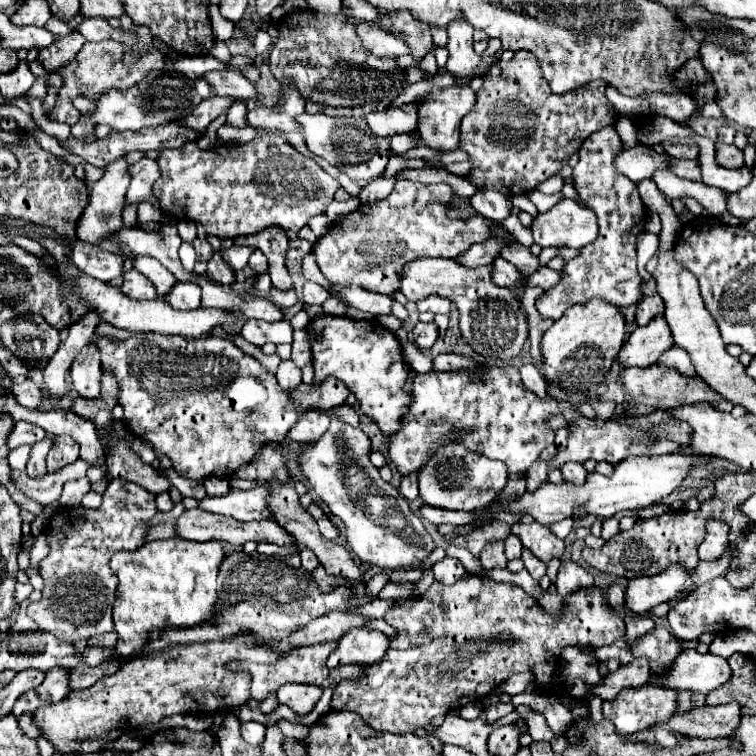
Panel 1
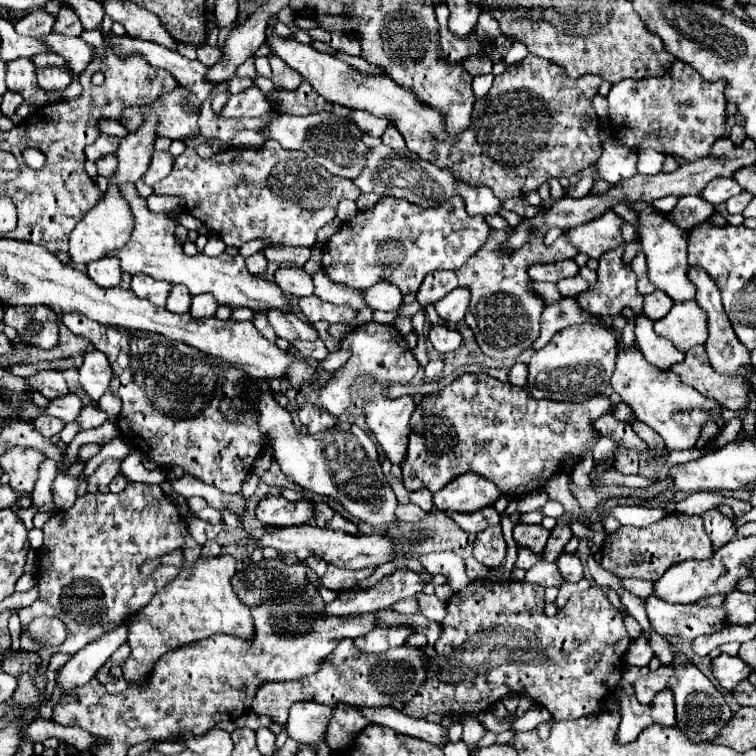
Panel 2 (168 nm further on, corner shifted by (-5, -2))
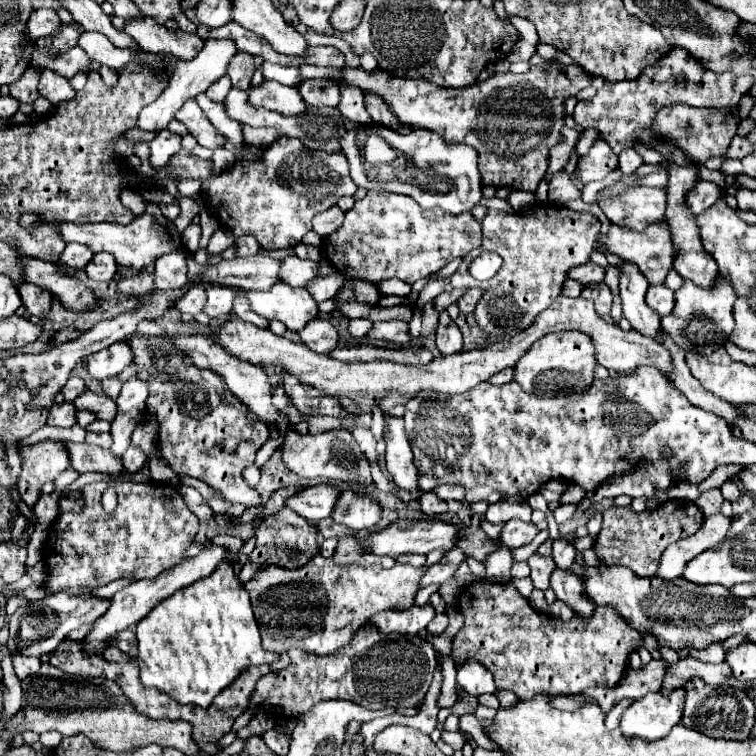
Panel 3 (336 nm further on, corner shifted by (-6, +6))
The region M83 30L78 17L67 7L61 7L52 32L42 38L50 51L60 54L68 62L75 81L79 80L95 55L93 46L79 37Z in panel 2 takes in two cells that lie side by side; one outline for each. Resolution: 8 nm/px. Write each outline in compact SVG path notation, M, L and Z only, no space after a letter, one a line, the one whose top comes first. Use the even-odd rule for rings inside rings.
M61 7L55 19L55 25L52 28L53 33L69 37L79 37L83 30L78 17L67 7Z
M49 33L42 38L42 42L49 45L50 51L60 54L68 62L73 71L73 79L79 80L79 76L93 61L95 50L80 37L69 37Z

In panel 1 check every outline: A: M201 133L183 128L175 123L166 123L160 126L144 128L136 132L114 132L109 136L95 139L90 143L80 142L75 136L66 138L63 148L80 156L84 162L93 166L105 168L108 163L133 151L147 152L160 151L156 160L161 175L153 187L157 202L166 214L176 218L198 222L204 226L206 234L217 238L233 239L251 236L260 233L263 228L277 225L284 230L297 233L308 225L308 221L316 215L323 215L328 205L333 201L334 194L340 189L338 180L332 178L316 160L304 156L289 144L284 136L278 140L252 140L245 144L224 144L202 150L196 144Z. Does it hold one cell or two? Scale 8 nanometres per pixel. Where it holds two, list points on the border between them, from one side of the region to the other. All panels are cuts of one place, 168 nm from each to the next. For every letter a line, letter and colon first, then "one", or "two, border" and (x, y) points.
A: two, border (195, 141), (187, 140), (181, 146), (163, 147), (158, 150)

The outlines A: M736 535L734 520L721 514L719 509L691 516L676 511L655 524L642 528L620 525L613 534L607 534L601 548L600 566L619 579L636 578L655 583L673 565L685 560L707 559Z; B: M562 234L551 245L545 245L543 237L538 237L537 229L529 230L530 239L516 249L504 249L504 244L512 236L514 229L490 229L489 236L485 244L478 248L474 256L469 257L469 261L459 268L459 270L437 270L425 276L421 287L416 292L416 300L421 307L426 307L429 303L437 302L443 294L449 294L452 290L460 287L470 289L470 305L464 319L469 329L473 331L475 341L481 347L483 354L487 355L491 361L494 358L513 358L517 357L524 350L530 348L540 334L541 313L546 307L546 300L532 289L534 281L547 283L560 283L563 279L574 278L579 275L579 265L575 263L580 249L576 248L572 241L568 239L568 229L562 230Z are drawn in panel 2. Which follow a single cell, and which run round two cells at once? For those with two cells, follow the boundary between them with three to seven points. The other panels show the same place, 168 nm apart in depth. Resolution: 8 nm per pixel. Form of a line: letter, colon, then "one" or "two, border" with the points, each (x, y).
A: two, border (701, 515), (701, 522), (711, 540), (711, 549), (713, 551)
B: two, border (573, 259), (535, 263), (527, 270), (534, 280)

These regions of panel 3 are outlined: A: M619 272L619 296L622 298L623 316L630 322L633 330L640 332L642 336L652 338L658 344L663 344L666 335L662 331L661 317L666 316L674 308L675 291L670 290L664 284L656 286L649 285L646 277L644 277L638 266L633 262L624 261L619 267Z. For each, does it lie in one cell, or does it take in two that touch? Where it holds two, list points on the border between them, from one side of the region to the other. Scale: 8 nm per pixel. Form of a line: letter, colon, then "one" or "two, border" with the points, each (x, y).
A: two, border (649, 285), (645, 294), (645, 301), (660, 317)

